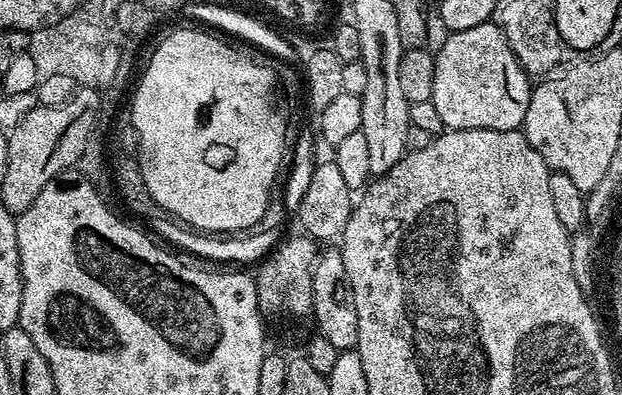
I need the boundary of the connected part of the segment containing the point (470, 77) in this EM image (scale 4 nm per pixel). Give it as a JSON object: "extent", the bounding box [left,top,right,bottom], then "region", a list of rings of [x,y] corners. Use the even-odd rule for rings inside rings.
{"extent":[434,22,534,131],"region":[[[495,22],[474,25],[474,29],[451,32],[449,39],[435,52],[434,109],[442,116],[445,128],[498,129],[515,131],[523,128],[526,109],[534,86],[524,66],[510,49],[502,29]]]}

